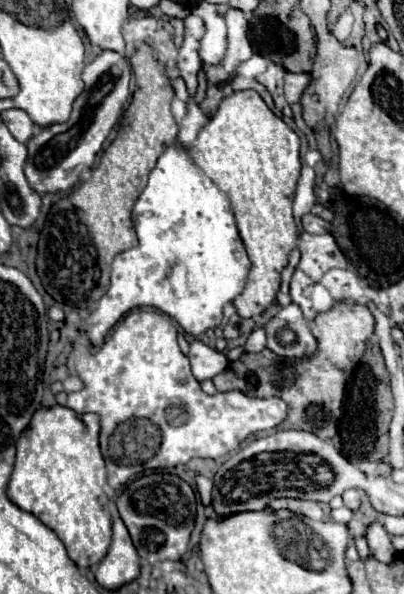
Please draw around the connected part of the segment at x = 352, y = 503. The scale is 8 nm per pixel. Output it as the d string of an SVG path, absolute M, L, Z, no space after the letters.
M348 489L348 491L342 495L342 499L344 499L344 505L346 505L348 509L352 509L352 511L356 511L356 509L360 507L360 491L358 491L358 489Z

